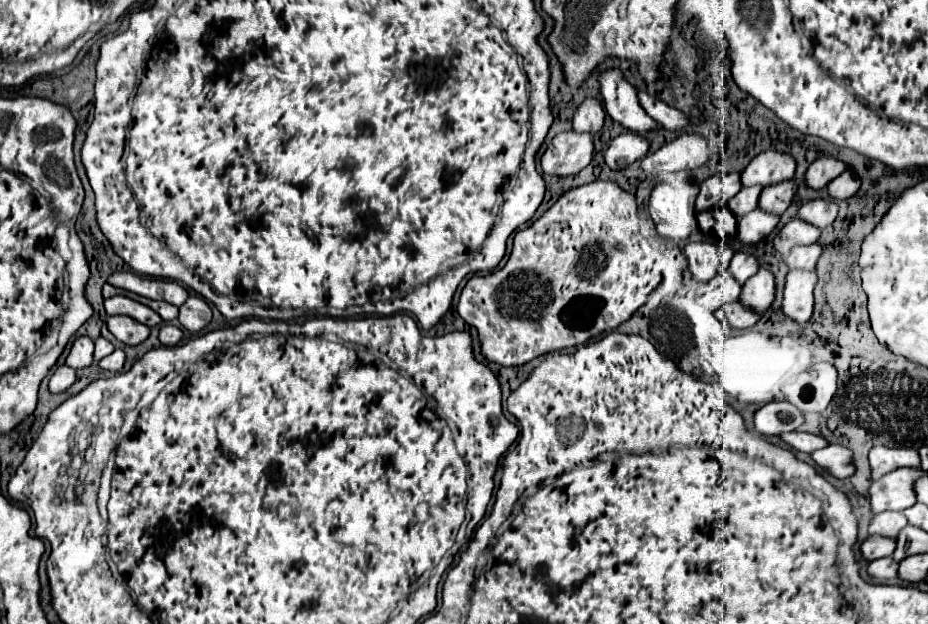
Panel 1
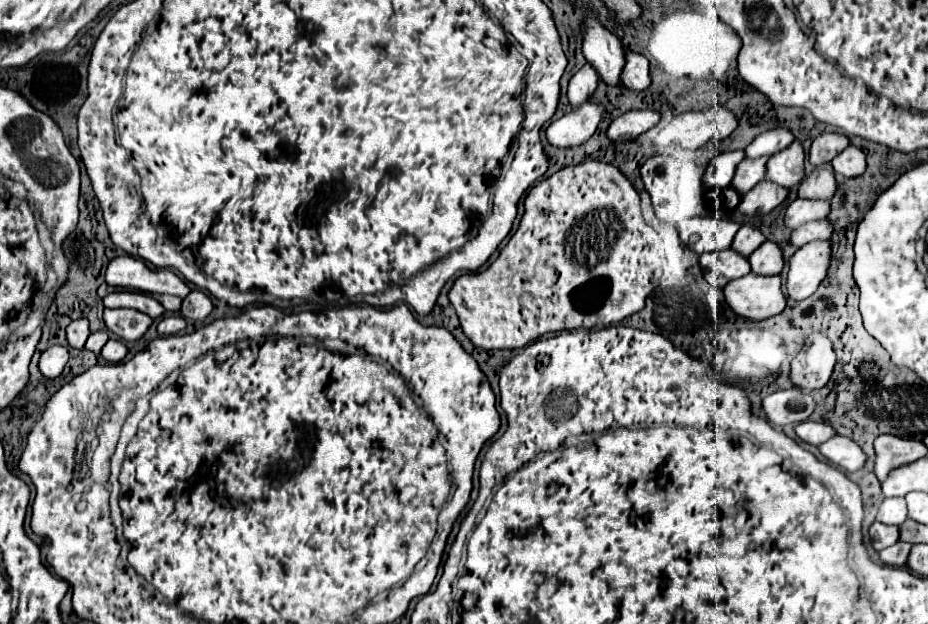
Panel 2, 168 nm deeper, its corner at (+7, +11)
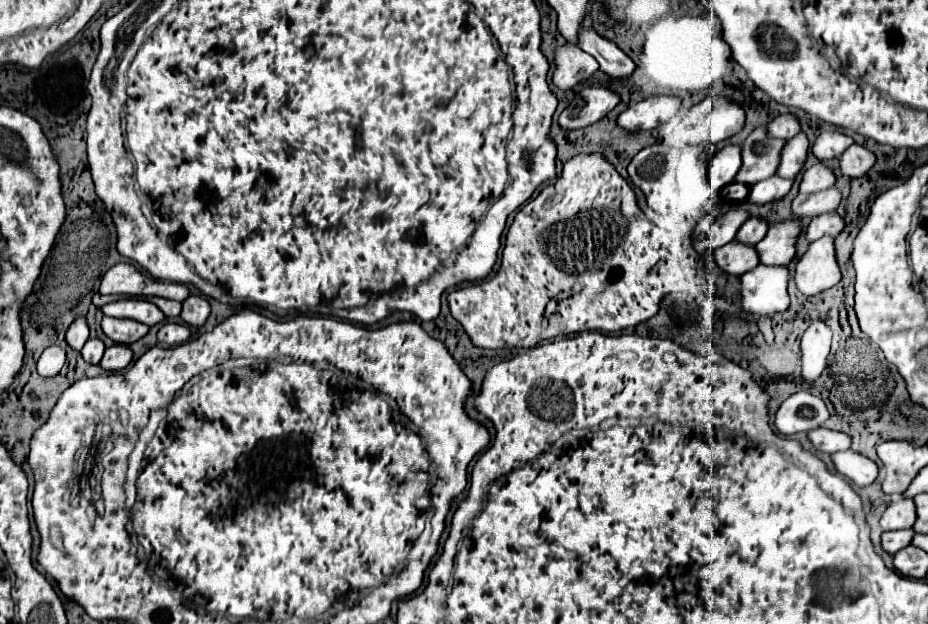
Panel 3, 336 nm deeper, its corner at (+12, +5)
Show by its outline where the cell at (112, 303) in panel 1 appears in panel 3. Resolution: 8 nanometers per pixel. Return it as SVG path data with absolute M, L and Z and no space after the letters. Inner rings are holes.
M122 299L122 301L114 301L102 307L104 315L110 317L128 317L134 321L140 321L148 327L160 323L164 319L164 313L150 301L146 299Z

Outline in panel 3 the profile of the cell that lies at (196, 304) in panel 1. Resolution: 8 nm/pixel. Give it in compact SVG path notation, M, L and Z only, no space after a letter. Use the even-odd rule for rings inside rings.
M190 295L190 297L182 303L180 319L182 319L186 325L200 327L200 325L204 325L204 321L206 321L208 315L210 315L210 305L208 305L208 301L206 301L202 295Z

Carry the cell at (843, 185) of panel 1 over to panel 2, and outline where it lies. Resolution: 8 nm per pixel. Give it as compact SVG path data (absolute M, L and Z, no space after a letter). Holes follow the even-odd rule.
M849 145L845 151L841 151L833 161L831 161L835 173L851 179L851 177L857 177L865 171L867 163L865 163L865 153L855 147L855 145Z

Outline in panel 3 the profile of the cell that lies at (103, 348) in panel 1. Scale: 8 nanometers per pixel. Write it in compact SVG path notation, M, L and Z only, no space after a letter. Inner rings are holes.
M88 339L80 353L82 353L84 361L88 361L88 363L100 363L102 353L104 353L104 343L100 339Z

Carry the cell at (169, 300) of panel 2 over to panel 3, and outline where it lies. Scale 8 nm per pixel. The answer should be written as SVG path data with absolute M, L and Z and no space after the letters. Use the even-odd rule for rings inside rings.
M150 297L150 301L154 305L158 305L166 317L180 315L180 303L178 301L170 301L170 299L162 299L162 297Z

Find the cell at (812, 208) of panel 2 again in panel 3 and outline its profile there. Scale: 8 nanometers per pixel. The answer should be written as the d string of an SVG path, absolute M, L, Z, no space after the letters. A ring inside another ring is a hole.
M830 187L828 191L812 193L812 195L800 193L792 201L792 215L798 219L812 219L812 217L818 217L822 213L836 211L838 205L840 205L840 193L834 187Z

